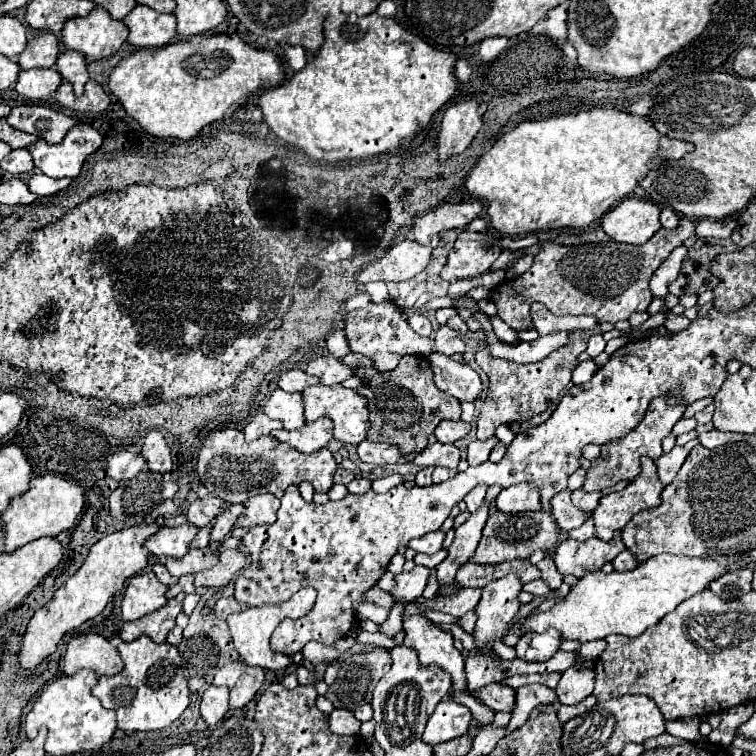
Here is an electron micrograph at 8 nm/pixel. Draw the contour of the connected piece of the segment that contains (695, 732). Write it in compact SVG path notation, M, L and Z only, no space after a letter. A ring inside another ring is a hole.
M685 717L685 719L675 719L675 721L667 721L667 733L681 737L685 741L699 741L699 717Z

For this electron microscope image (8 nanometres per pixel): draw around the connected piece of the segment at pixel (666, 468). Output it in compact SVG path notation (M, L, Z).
M693 439L693 441L689 441L689 443L683 445L683 447L677 447L677 445L675 445L669 453L663 453L663 455L655 461L659 479L661 479L663 485L669 485L669 483L675 479L675 475L677 475L679 469L681 469L681 465L685 463L685 457L689 455L689 451L691 451L697 443L699 443L699 441Z

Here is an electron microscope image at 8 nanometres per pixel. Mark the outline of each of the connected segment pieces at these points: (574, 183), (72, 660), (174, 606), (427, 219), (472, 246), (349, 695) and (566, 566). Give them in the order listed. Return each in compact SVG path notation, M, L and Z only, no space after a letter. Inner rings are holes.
M591 109L569 115L559 115L547 121L523 121L513 131L505 133L495 145L479 159L469 177L465 179L467 191L477 199L487 199L491 227L505 235L527 235L543 229L589 227L601 219L615 203L639 187L641 177L657 169L661 161L681 159L693 151L693 145L669 139L657 133L653 121L647 117L631 115L617 109Z
M99 633L75 635L69 641L67 653L63 657L63 671L65 675L73 675L81 669L91 669L99 677L117 675L123 669L123 661L107 637Z
M179 593L165 607L145 615L133 623L123 623L123 627L119 629L119 637L123 641L133 641L139 635L149 635L155 643L163 643L167 633L175 627L175 617L183 607L183 599L185 599L185 593Z
M469 201L469 203L445 203L437 209L425 213L419 217L413 225L415 241L429 243L433 235L439 235L449 229L461 229L467 223L471 223L475 217L479 217L483 211L481 201Z
M493 229L487 233L461 231L447 257L441 277L447 281L455 281L485 273L503 251L501 237L503 235Z
M375 649L369 653L351 655L345 659L337 681L329 687L325 697L333 701L337 709L357 711L361 705L371 703L373 689L381 675L389 671L391 655L387 649Z
M617 531L611 541L601 541L597 537L587 541L565 539L555 549L553 561L557 557L557 569L563 575L583 577L587 571L601 569L607 561L613 561L621 551L625 551L625 545L621 541L621 531Z

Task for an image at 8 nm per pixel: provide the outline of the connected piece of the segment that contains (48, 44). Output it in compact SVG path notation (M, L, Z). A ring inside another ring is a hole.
M37 33L25 47L25 51L17 57L17 63L21 69L33 69L33 67L53 67L59 57L59 39L49 33Z

